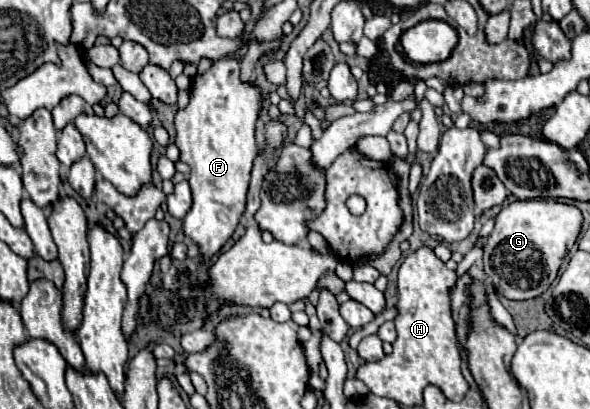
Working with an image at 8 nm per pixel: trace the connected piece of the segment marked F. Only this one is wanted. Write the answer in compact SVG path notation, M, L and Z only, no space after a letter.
M226 57L216 61L206 73L192 79L190 87L190 103L186 109L178 109L174 117L176 125L176 147L180 149L180 159L192 167L190 171L190 187L192 187L192 199L194 205L188 211L184 221L184 233L194 243L200 245L200 251L206 257L212 257L220 251L220 247L230 239L234 233L244 207L246 207L246 191L250 183L250 171L252 163L258 155L256 145L256 119L262 105L262 93L260 87L254 83L244 83L240 79L240 59L238 57Z

